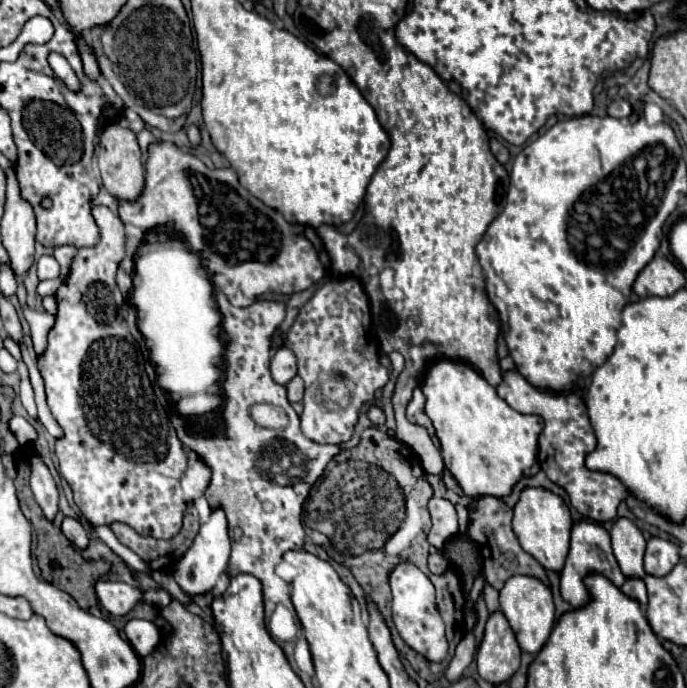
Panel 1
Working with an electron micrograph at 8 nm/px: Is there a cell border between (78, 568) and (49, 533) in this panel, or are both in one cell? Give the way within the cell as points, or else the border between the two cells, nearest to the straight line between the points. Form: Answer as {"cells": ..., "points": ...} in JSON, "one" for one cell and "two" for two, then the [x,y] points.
{"cells":"one","points":[[59,554]]}

